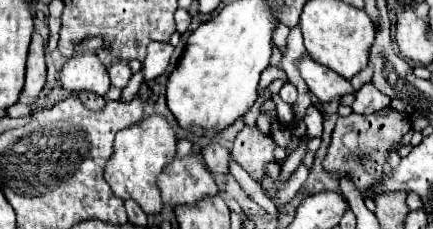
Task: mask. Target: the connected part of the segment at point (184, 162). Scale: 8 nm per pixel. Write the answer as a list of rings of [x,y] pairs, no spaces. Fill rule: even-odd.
[[[195,144],[187,156],[175,158],[163,168],[159,176],[159,188],[165,204],[191,204],[201,200],[205,194],[219,192],[213,174],[199,160],[199,152],[201,146]]]

